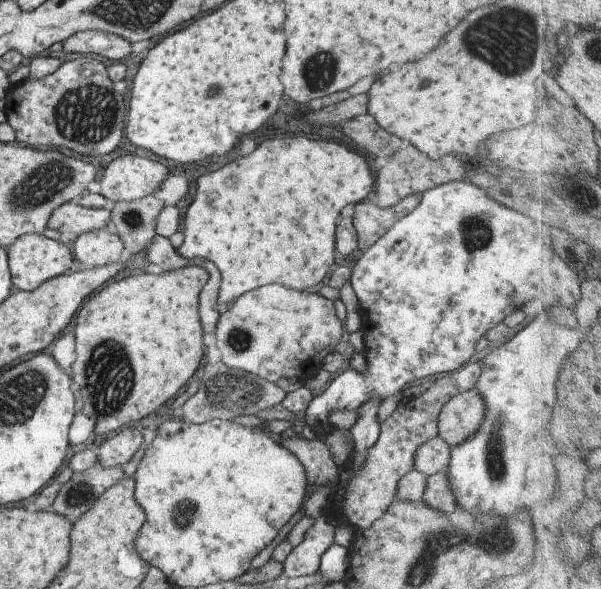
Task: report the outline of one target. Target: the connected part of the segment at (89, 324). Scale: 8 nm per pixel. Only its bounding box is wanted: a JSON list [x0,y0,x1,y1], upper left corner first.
[72,266,208,440]

